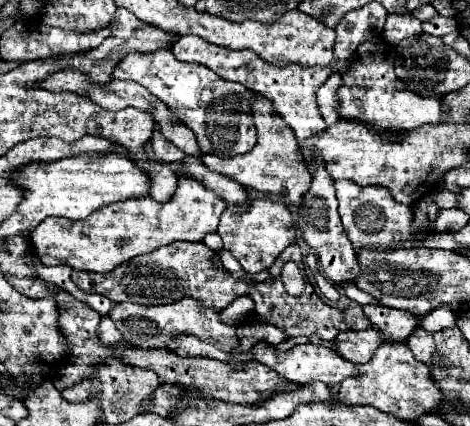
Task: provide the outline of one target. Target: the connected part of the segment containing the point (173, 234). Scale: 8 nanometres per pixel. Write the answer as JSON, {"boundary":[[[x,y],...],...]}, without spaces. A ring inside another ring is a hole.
{"boundary":[[[179,176],[177,192],[165,204],[157,204],[147,196],[127,202],[113,202],[111,206],[103,206],[79,222],[71,222],[69,218],[45,218],[45,222],[31,232],[31,240],[45,266],[67,264],[75,270],[107,274],[119,264],[139,254],[153,252],[173,240],[201,242],[205,234],[217,230],[223,210],[225,202],[219,196],[205,190],[197,180]]]}

